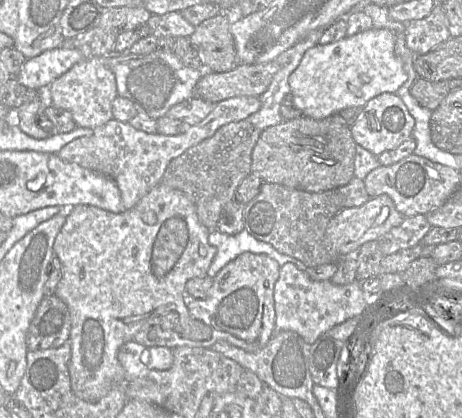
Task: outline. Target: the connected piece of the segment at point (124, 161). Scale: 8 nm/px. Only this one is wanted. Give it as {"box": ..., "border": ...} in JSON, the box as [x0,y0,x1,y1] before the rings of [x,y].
{"box":[57,96,261,210],"border":[[[238,96],[214,104],[213,110],[198,124],[188,127],[179,135],[145,133],[135,129],[129,122],[111,119],[93,129],[91,136],[74,139],[60,149],[57,155],[66,162],[103,174],[112,179],[120,190],[126,210],[134,207],[149,191],[157,186],[168,164],[187,149],[213,136],[222,126],[247,119],[261,107],[259,97]]]}

